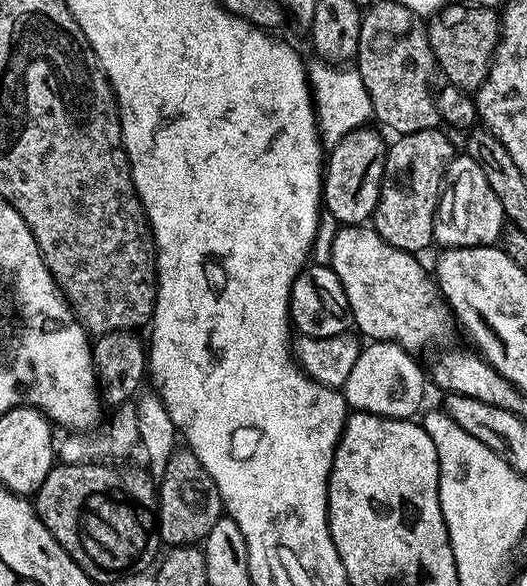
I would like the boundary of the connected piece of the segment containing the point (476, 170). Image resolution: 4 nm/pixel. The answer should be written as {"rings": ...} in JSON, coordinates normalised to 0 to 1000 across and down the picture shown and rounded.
{"rings":[[[886,261],[867,263],[854,275],[854,282],[843,297],[843,317],[835,321],[835,341],[827,352],[827,369],[824,370],[824,391],[820,406],[837,423],[854,422],[932,422],[951,406],[958,392],[960,375],[953,348],[945,345],[945,334],[937,331],[937,323],[930,323],[922,300],[915,297],[915,287],[907,283],[907,275],[899,275]]]}

